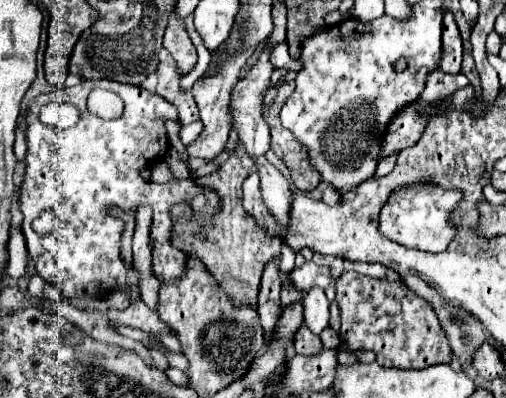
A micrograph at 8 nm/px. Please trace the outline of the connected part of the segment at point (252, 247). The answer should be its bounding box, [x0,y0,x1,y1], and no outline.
[172,153,280,309]

